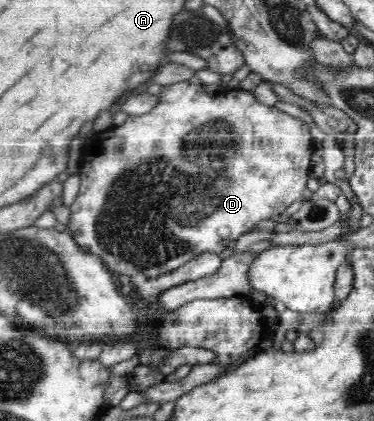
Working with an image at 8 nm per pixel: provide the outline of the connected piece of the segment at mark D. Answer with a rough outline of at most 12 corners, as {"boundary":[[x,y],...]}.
{"boundary":[[162,86],[92,135],[66,226],[137,280],[305,187],[300,118]]}

